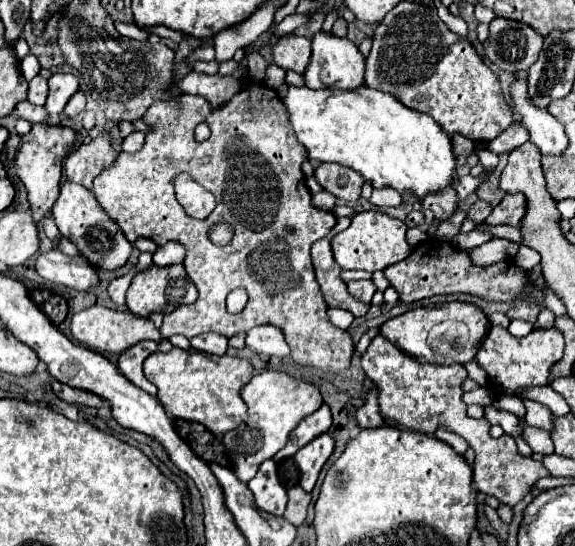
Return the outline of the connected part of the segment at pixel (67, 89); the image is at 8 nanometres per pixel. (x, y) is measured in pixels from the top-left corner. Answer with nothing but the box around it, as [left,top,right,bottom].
[47,73,79,115]

